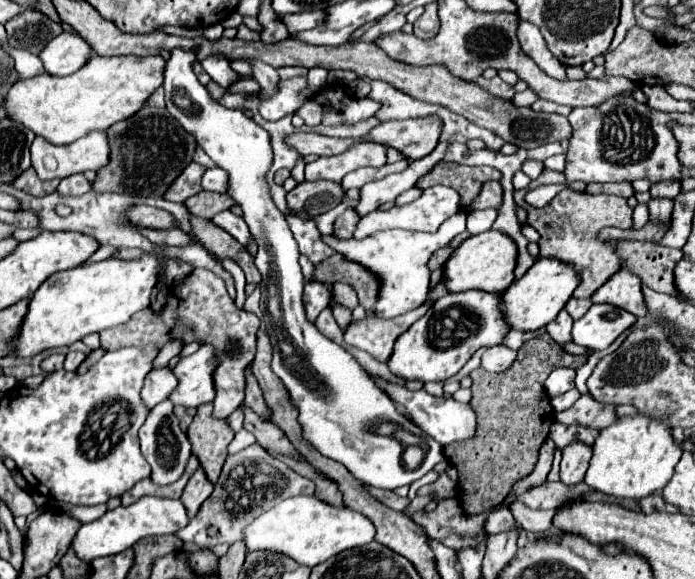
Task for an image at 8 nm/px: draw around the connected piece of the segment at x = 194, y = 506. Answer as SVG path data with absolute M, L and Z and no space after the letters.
M197 468L195 474L189 478L189 482L187 482L185 490L183 490L183 496L181 496L183 504L185 504L187 510L189 510L189 512L187 512L189 518L193 518L193 516L197 514L199 506L207 500L207 496L211 496L211 490L213 490L213 484L209 482L205 470Z

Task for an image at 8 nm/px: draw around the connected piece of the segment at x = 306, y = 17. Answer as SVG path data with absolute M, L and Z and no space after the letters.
M319 12L319 14L287 14L287 16L283 16L283 24L287 26L289 32L311 30L311 28L315 28L315 22L323 22L323 12Z

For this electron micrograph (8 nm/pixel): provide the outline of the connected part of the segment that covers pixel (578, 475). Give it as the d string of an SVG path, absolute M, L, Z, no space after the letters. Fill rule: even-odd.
M581 440L571 442L563 450L563 460L561 460L561 480L565 484L577 484L583 480L589 460L593 456L593 448Z

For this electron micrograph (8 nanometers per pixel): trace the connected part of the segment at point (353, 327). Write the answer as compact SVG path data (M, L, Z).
M427 300L419 310L411 310L395 318L381 318L375 312L367 314L359 322L353 320L343 330L343 338L347 344L369 352L375 360L385 362L393 350L397 336L403 334L415 320L419 320L433 304L432 300Z

